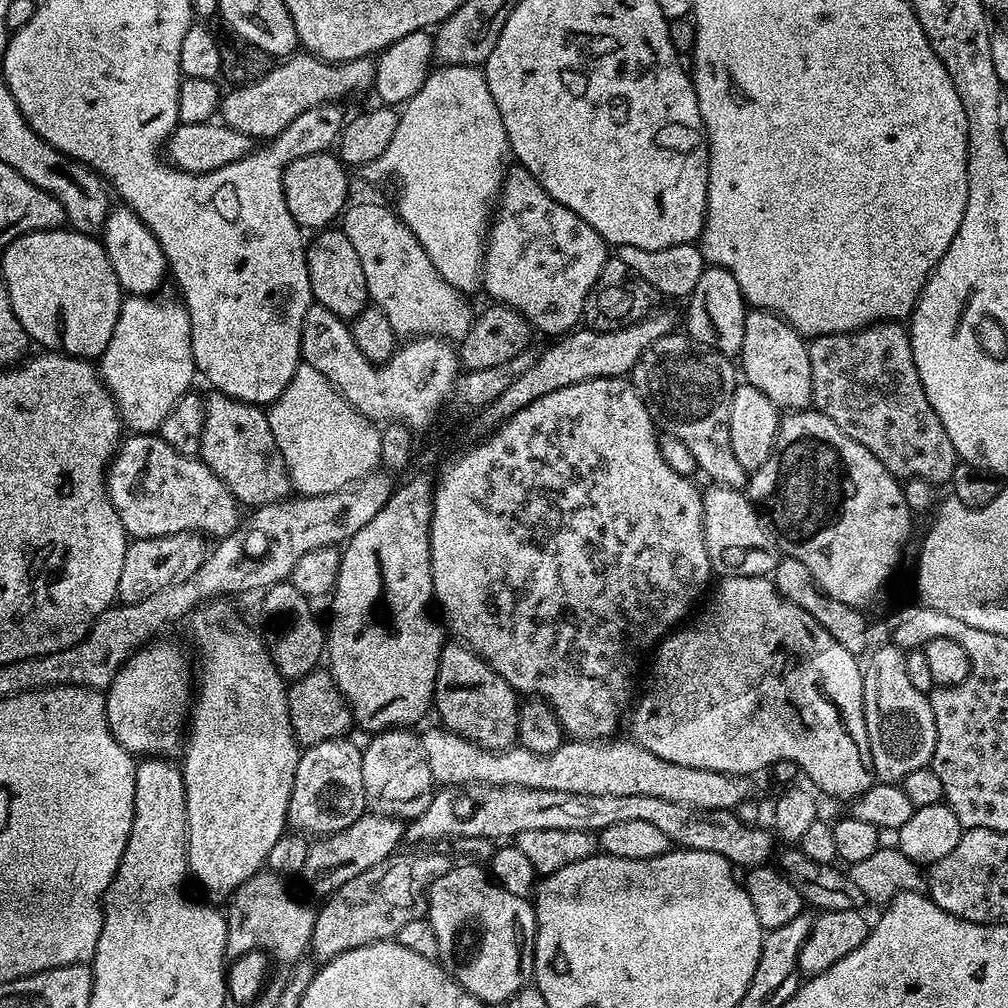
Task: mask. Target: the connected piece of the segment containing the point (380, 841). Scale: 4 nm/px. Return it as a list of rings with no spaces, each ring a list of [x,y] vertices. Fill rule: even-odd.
[[[362,815],[358,822],[346,826],[346,830],[330,832],[313,839],[308,845],[306,862],[299,875],[308,883],[310,891],[317,892],[320,898],[327,898],[346,886],[350,878],[358,878],[362,870],[370,870],[370,866],[393,855],[401,847],[405,827],[405,821],[395,820],[392,816]]]

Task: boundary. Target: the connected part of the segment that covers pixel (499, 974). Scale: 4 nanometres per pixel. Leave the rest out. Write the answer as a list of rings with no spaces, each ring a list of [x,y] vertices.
[[[460,864],[457,868],[455,865],[449,867],[448,872],[442,874],[442,878],[438,878],[432,883],[432,889],[428,891],[426,919],[434,926],[434,934],[438,937],[439,963],[442,965],[444,971],[447,972],[453,980],[457,980],[471,996],[476,996],[479,1000],[483,1000],[485,1005],[488,1006],[492,1006],[492,1004],[503,1005],[519,988],[529,987],[536,967],[536,910],[533,901],[529,899],[529,897],[512,894],[510,890],[506,890],[501,884],[497,884],[485,869],[483,872],[476,864]]]

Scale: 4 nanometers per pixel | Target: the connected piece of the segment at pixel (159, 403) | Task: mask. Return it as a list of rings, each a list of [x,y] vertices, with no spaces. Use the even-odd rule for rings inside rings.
[[[155,295],[151,296],[128,296],[120,301],[120,313],[118,314],[118,322],[114,322],[114,334],[110,338],[110,342],[106,346],[106,350],[98,357],[98,371],[100,379],[104,381],[104,385],[108,387],[108,392],[112,396],[112,400],[116,404],[116,409],[120,411],[121,421],[125,425],[128,424],[133,433],[150,432],[159,433],[162,422],[166,422],[166,418],[170,414],[170,410],[174,410],[174,406],[182,399],[193,387],[192,379],[197,379],[196,363],[194,362],[194,354],[192,353],[192,327],[190,326],[190,318],[188,317],[188,309],[184,307],[179,299],[176,300],[156,300]]]

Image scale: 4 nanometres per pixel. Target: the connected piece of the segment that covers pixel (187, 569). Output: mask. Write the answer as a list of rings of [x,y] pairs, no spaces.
[[[179,532],[166,534],[158,538],[132,540],[126,550],[126,562],[122,562],[122,578],[118,578],[116,591],[119,603],[133,604],[146,598],[150,594],[158,594],[158,590],[166,590],[166,586],[174,586],[186,582],[198,566],[202,566],[204,557],[210,548],[205,537],[198,532]]]

